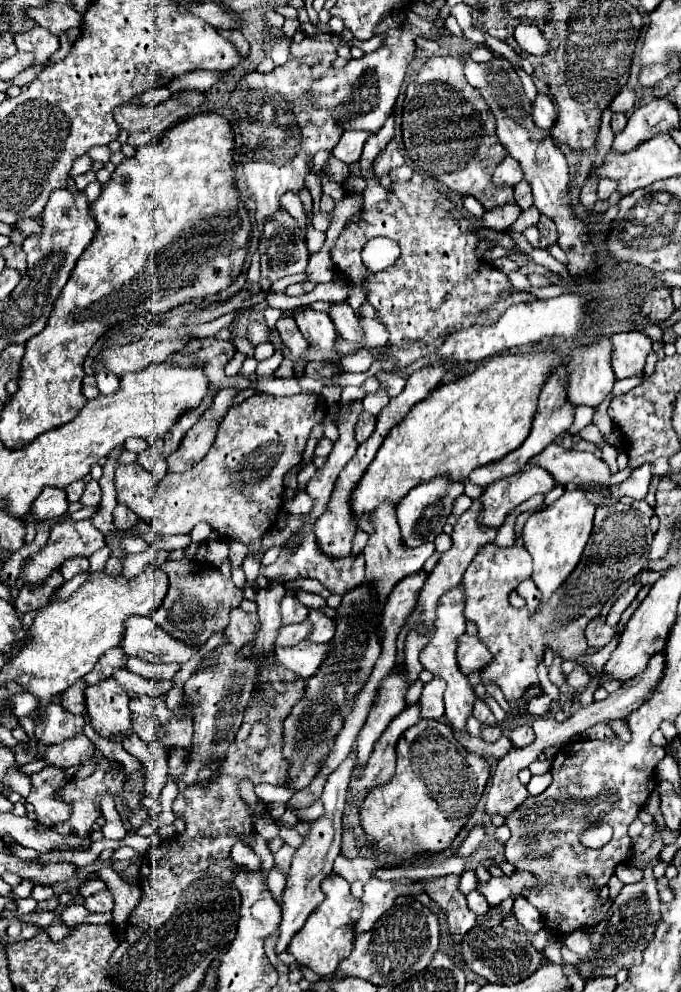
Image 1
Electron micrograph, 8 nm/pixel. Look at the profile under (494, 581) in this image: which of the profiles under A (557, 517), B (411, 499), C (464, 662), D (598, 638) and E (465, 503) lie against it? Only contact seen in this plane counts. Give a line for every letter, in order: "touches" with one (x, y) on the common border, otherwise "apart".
A: touches (578, 560)
B: apart
C: touches (488, 651)
D: touches (589, 623)
E: apart

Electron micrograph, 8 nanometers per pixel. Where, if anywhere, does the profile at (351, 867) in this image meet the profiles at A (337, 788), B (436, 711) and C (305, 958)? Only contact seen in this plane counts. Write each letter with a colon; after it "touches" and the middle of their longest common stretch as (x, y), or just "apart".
A: touches (334, 860)
B: apart
C: touches (341, 876)

